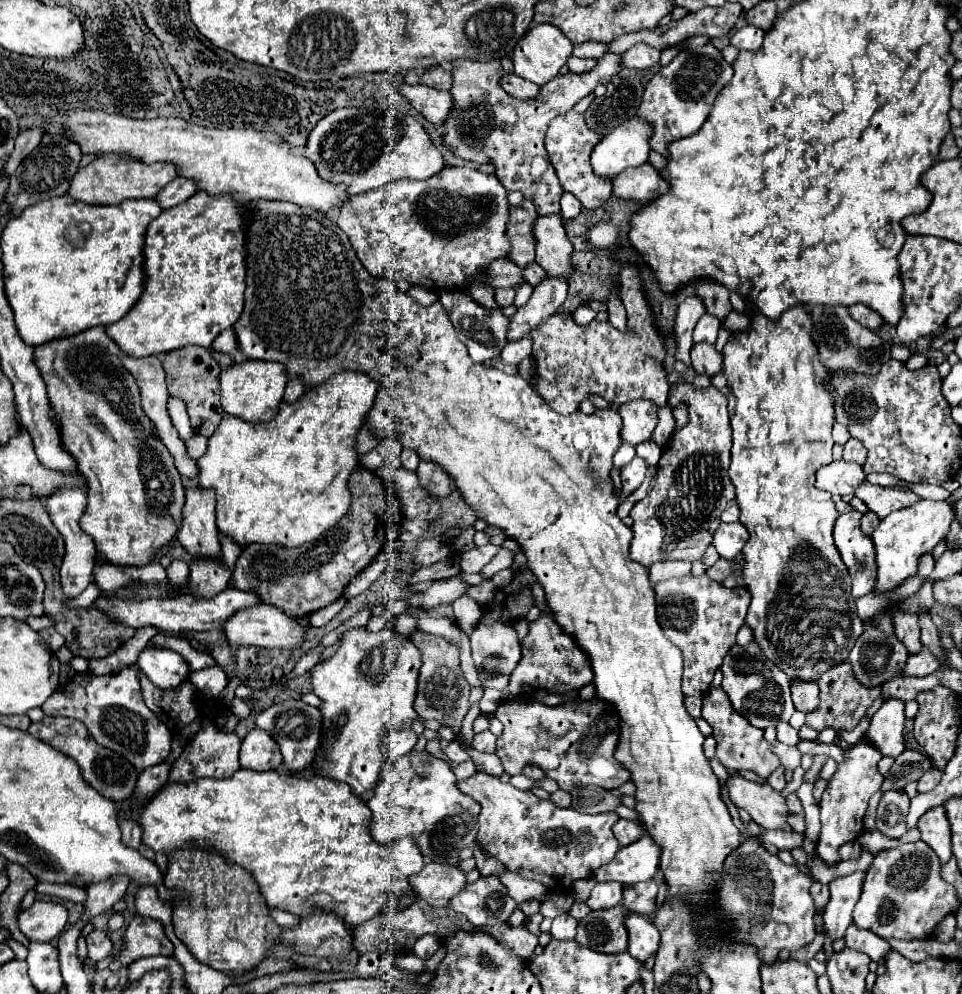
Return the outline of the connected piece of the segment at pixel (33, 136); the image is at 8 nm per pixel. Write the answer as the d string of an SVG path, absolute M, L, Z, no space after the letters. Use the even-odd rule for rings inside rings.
M27 127L27 129L21 129L19 137L15 139L15 149L13 149L13 153L11 153L7 165L3 167L3 173L11 175L11 173L21 165L21 161L41 143L41 135L43 135L41 127Z

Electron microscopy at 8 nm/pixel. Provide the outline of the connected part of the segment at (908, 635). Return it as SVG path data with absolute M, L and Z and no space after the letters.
M897 611L893 615L893 623L895 623L895 635L905 643L909 653L917 653L917 651L923 649L921 627L919 627L919 617L917 615Z

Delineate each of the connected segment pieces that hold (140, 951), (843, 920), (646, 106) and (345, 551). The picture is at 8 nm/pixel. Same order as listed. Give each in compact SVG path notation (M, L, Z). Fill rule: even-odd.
M135 917L125 931L125 949L109 965L109 969L125 967L141 957L149 955L173 955L173 943L167 939L165 929L151 917Z
M851 873L839 879L833 879L829 883L831 897L825 907L825 933L831 939L839 939L845 935L847 927L851 925L851 913L853 907L861 895L865 873Z
M711 43L703 45L699 53L691 53L689 49L685 49L667 67L659 69L647 83L641 107L637 109L637 117L653 127L653 135L649 139L651 149L667 157L669 143L697 133L705 123L717 95L731 81L731 77L733 67Z
M359 465L350 475L348 487L351 491L351 507L345 517L327 531L327 535L321 535L321 539L313 543L305 543L301 547L265 547L265 543L253 543L253 547L245 547L241 557L235 563L231 585L237 589L251 589L263 597L265 603L281 607L287 615L305 617L313 611L333 603L349 585L349 581L363 571L379 553L379 531L385 529L387 515L391 513L391 491L387 483L381 479L379 473Z

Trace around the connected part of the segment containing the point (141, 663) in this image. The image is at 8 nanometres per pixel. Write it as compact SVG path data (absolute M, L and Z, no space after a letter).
M149 645L141 651L137 667L159 689L175 689L189 675L189 667L179 653L169 649L155 649Z

